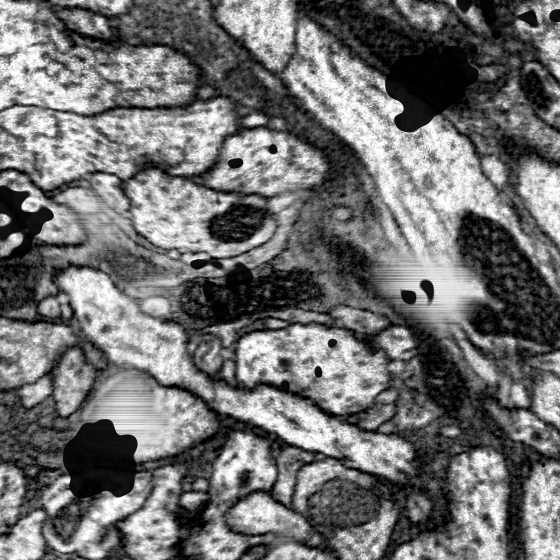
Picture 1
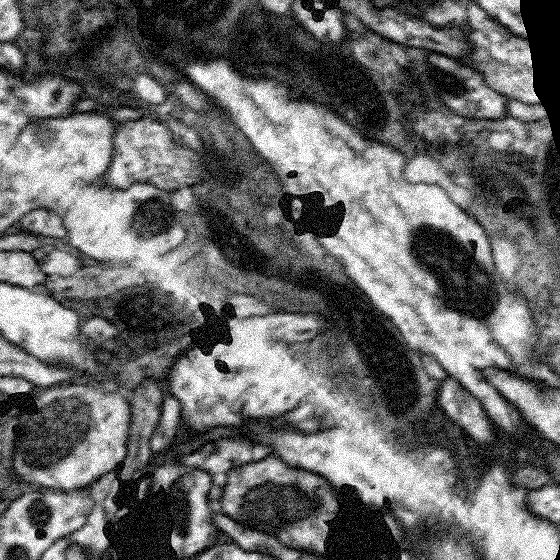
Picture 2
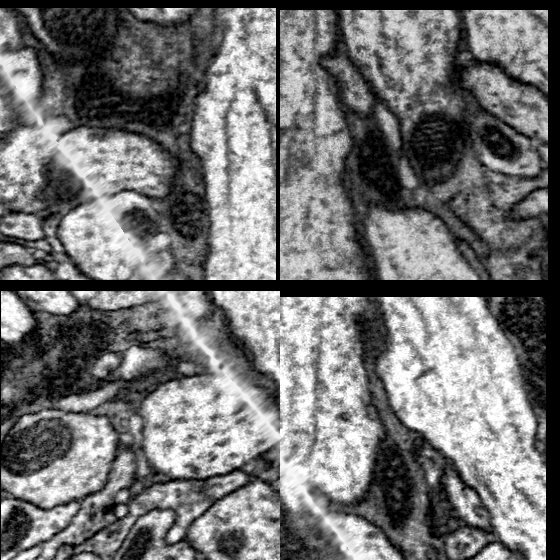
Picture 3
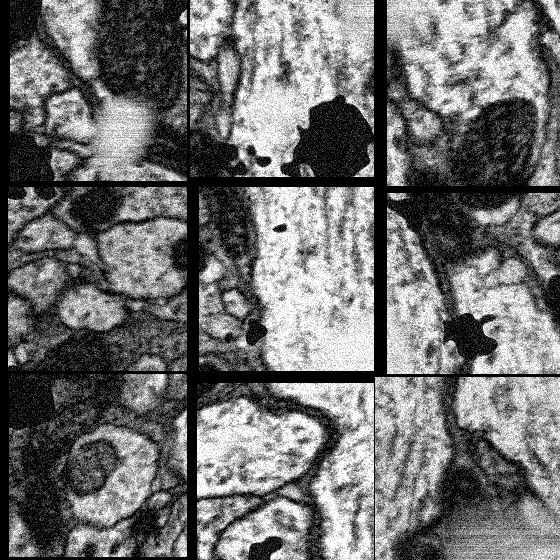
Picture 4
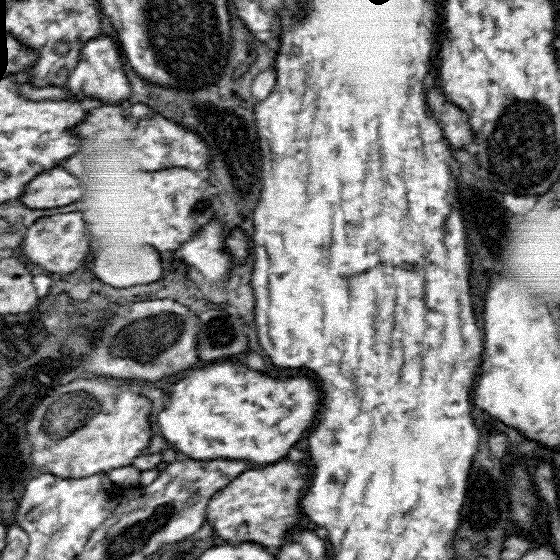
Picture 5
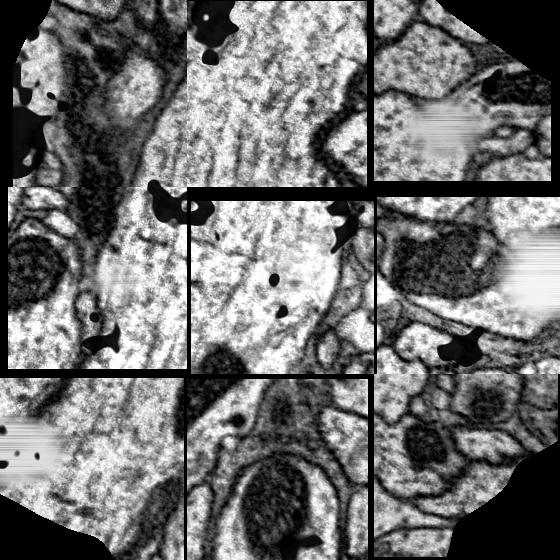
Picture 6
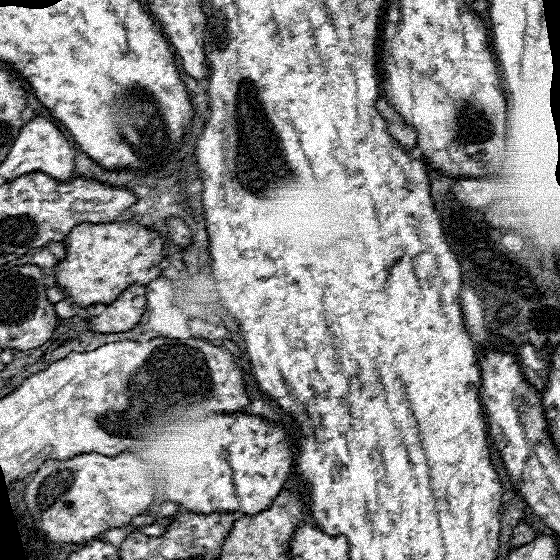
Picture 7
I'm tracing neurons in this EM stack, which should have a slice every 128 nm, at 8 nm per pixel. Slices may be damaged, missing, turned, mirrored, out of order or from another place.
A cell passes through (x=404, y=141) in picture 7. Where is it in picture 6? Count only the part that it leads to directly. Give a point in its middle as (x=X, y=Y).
(x=86, y=302)

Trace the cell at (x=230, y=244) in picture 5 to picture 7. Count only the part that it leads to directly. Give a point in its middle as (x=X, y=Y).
(x=177, y=229)

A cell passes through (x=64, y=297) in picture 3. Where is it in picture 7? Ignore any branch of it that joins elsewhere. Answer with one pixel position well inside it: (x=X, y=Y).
(x=124, y=314)

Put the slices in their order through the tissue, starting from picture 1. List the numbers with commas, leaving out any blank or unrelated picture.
1, 2, 3, 4, 5, 6, 7

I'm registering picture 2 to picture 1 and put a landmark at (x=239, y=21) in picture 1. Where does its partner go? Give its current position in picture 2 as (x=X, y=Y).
(x=131, y=19)

